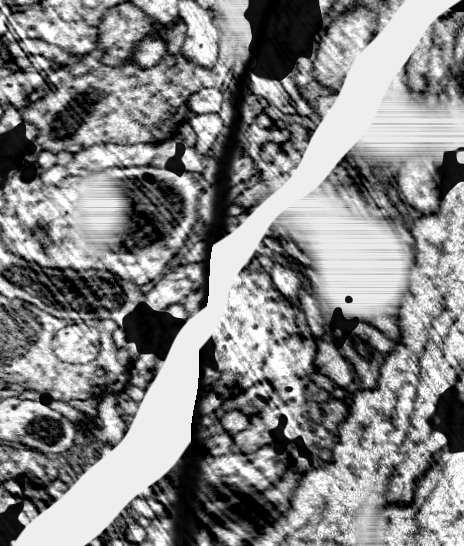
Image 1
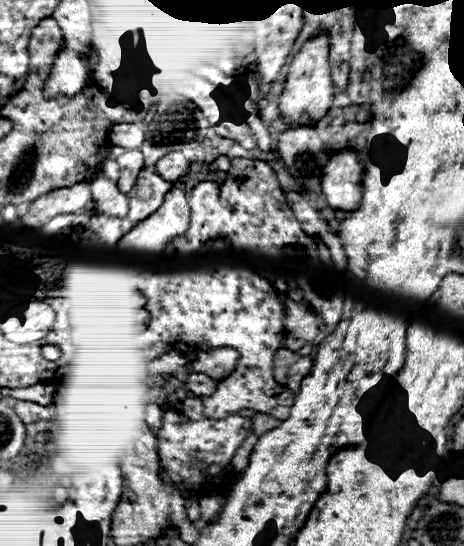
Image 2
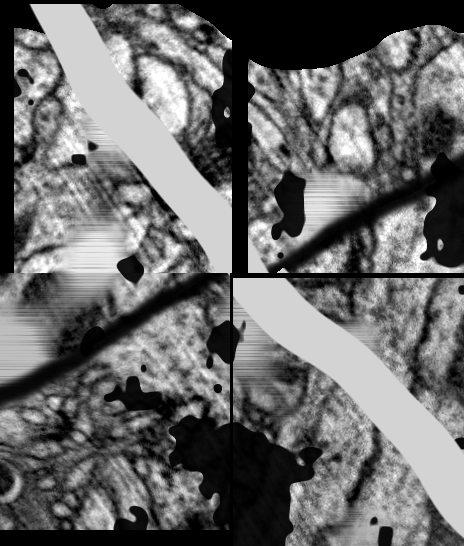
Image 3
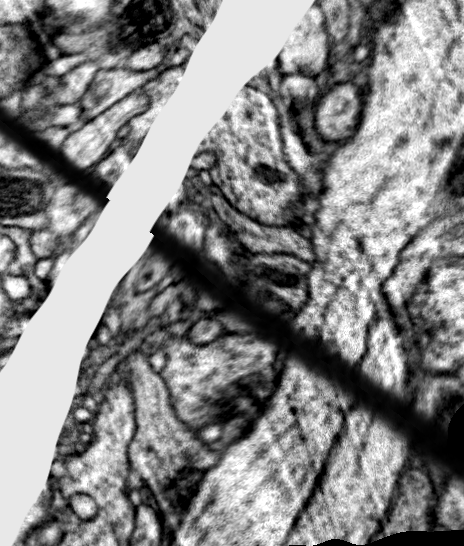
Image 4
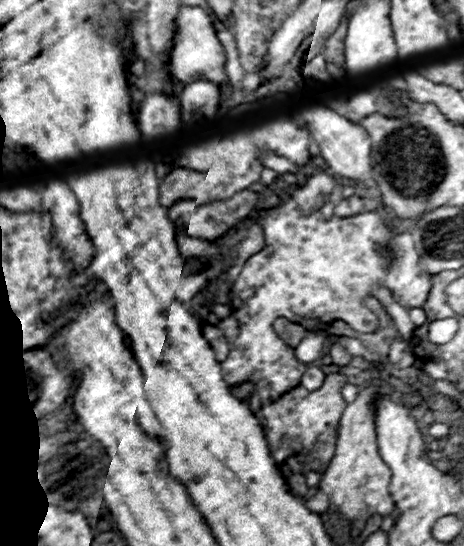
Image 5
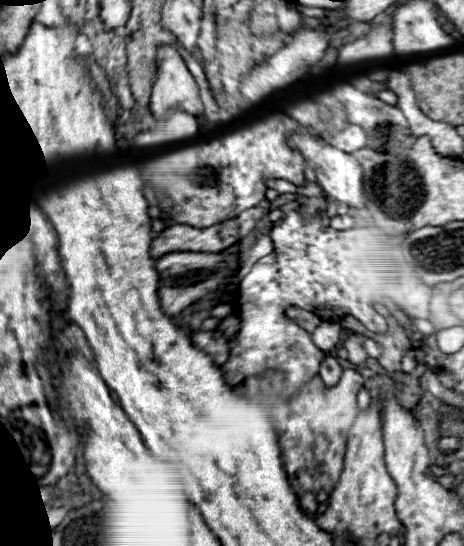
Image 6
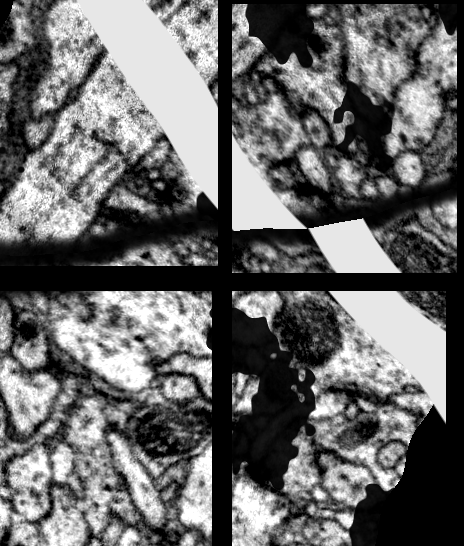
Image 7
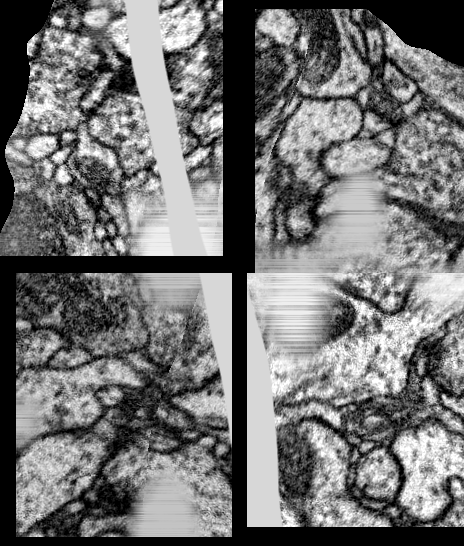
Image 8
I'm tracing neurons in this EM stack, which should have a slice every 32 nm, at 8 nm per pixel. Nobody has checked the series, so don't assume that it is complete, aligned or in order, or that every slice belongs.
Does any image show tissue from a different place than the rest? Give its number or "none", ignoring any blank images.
8

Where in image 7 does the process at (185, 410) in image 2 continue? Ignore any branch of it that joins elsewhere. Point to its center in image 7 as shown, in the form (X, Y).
(317, 130)

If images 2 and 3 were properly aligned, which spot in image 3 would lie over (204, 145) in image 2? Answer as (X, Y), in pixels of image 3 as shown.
(258, 180)

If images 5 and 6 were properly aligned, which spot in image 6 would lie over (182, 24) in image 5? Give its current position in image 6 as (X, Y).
(157, 62)

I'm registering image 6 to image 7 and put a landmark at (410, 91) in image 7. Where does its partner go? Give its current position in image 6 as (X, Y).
(394, 465)

